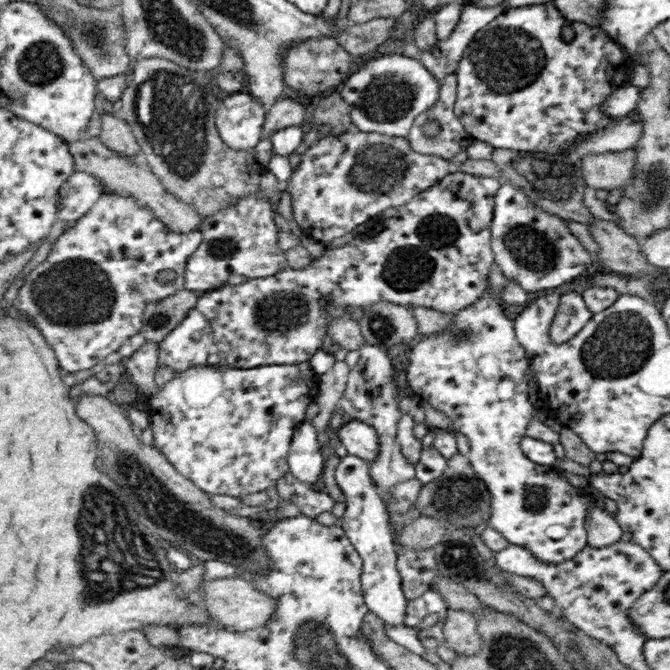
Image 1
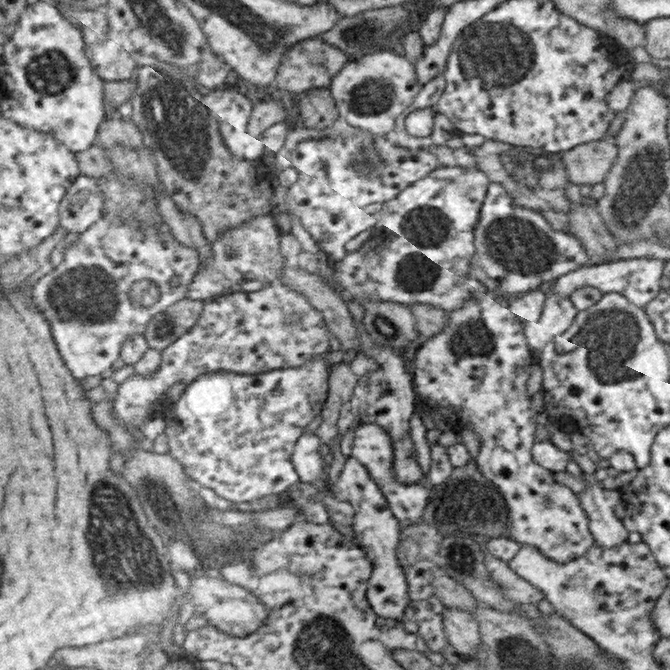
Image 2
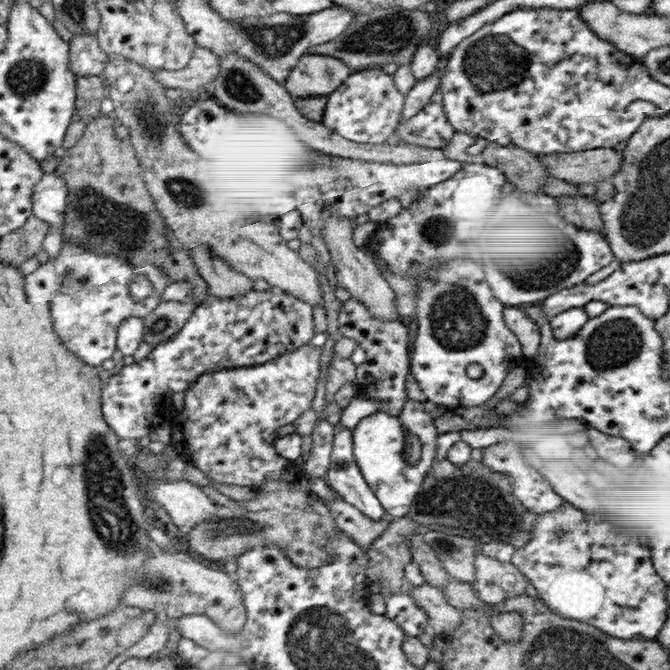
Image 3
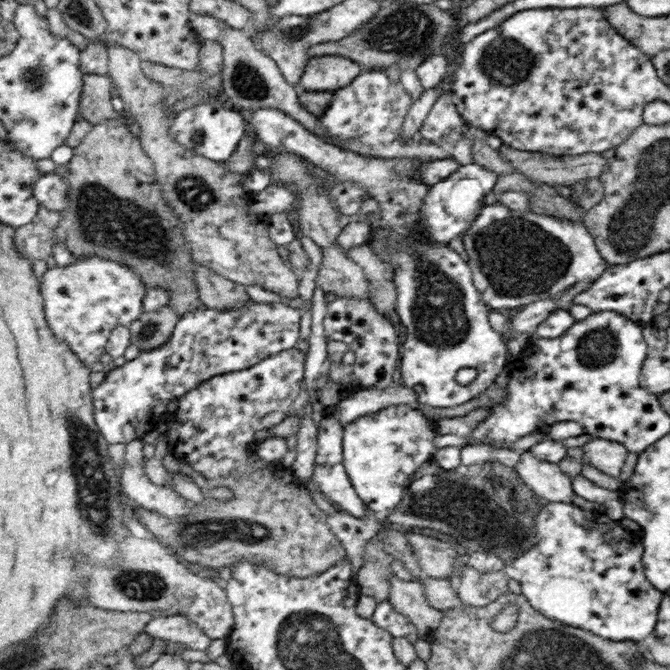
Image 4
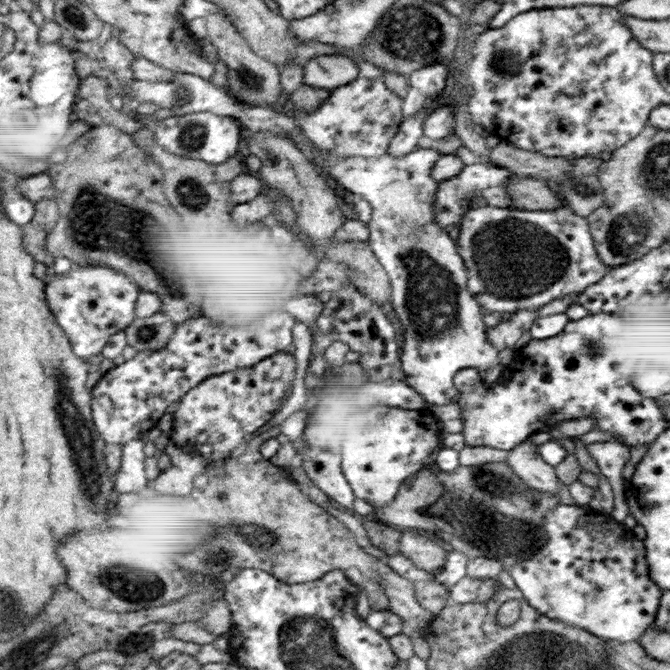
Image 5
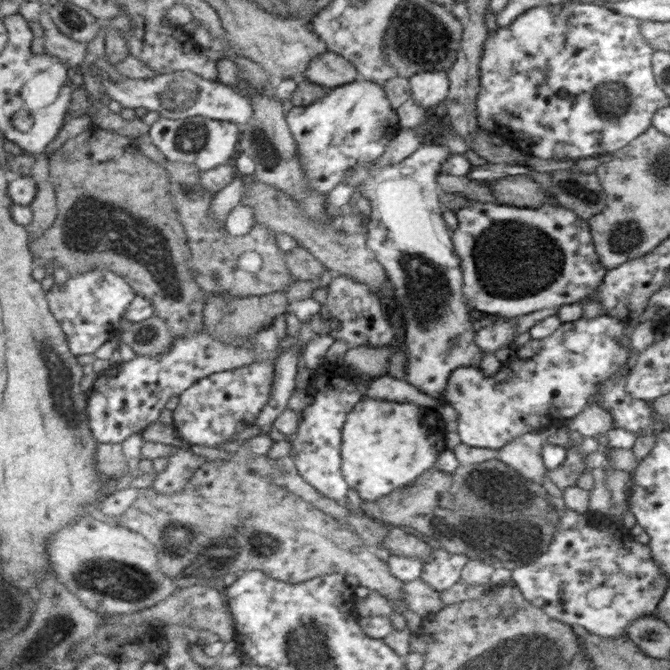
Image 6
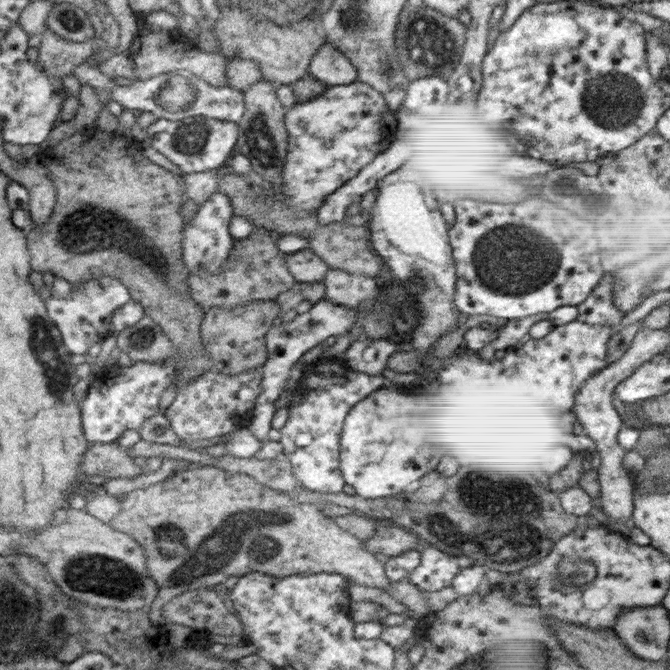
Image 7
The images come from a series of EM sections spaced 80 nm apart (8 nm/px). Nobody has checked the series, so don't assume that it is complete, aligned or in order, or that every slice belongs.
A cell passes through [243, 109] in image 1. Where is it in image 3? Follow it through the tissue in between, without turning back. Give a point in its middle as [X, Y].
[208, 130]

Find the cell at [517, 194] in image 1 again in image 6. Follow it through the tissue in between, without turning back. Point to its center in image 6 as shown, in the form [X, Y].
[515, 260]

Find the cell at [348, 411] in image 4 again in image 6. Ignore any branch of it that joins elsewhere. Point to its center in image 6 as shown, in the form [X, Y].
[385, 388]

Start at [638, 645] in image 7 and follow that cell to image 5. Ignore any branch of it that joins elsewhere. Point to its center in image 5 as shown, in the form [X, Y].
[660, 645]

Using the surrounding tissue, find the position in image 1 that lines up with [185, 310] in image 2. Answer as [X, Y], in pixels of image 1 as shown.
[175, 305]

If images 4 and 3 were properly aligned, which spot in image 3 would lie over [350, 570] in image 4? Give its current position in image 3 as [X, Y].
[360, 567]

